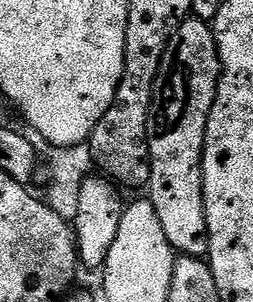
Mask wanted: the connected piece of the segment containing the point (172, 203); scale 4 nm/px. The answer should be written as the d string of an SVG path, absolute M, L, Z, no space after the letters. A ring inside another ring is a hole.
M189 16L174 31L162 55L152 96L152 110L148 116L148 150L152 160L150 200L154 211L158 211L158 220L166 231L166 239L170 239L177 254L186 257L204 259L208 256L208 228L204 210L204 136L219 82L220 52L216 46L216 30L209 22Z

